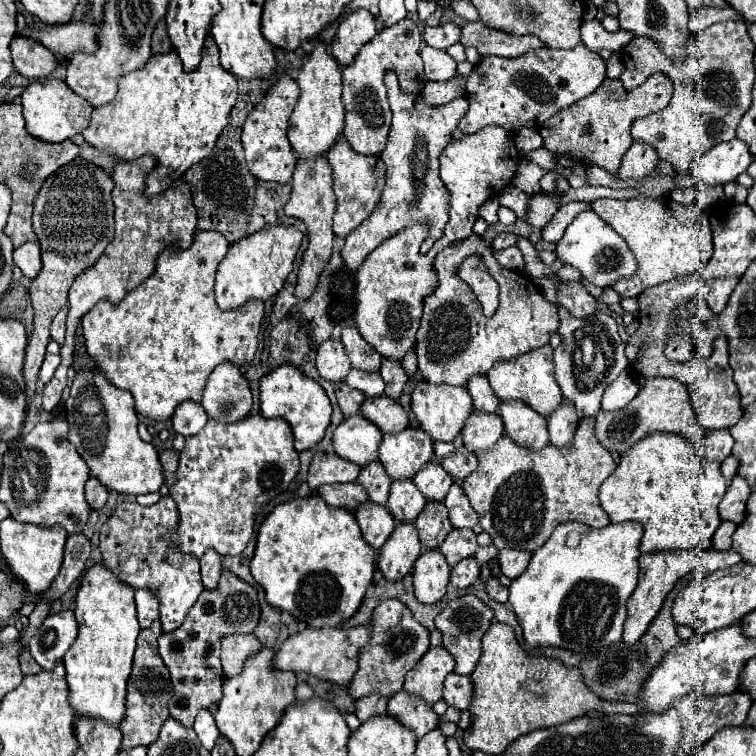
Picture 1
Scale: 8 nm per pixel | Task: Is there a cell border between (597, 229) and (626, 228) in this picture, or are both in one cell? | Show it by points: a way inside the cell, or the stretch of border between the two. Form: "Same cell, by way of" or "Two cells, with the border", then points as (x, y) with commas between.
Two cells, with the border (591, 208), (602, 221), (608, 223), (626, 241), (638, 262), (638, 270), (634, 275), (630, 278), (620, 279), (612, 286)

